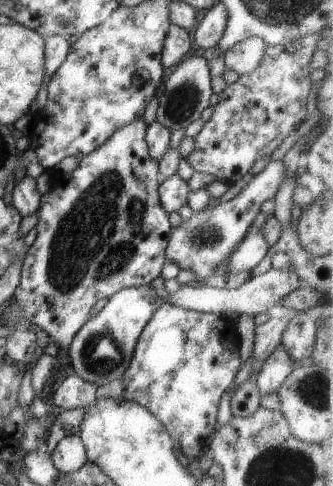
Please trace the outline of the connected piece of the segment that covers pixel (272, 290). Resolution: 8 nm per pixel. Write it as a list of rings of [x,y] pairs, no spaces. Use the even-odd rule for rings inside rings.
[[[273,267],[264,274],[253,275],[249,280],[246,280],[241,286],[235,289],[220,289],[217,287],[193,287],[191,285],[179,288],[173,294],[164,299],[167,304],[173,304],[177,308],[183,310],[194,310],[206,313],[215,313],[223,315],[227,311],[244,314],[267,313],[279,300],[283,300],[285,296],[291,294],[293,290],[304,287],[306,285],[303,280],[297,276],[297,272],[293,268],[291,270],[277,270]]]

